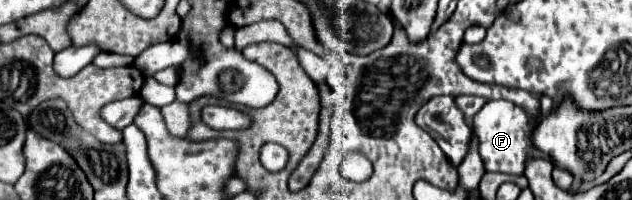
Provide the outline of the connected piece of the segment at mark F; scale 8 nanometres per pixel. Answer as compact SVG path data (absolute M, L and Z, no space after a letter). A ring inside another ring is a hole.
M487 101L481 107L481 111L475 115L473 129L479 137L479 153L481 153L481 159L487 171L521 175L527 155L547 157L541 151L537 151L529 141L535 127L531 127L527 113L519 105L513 105L509 101Z

